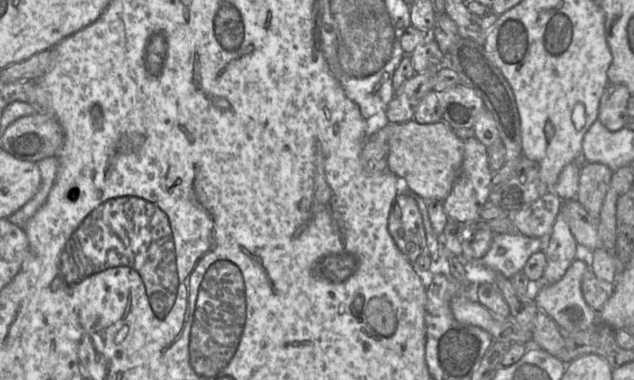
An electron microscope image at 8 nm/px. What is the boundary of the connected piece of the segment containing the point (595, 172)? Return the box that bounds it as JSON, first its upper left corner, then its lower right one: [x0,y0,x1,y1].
[576,163,613,218]

